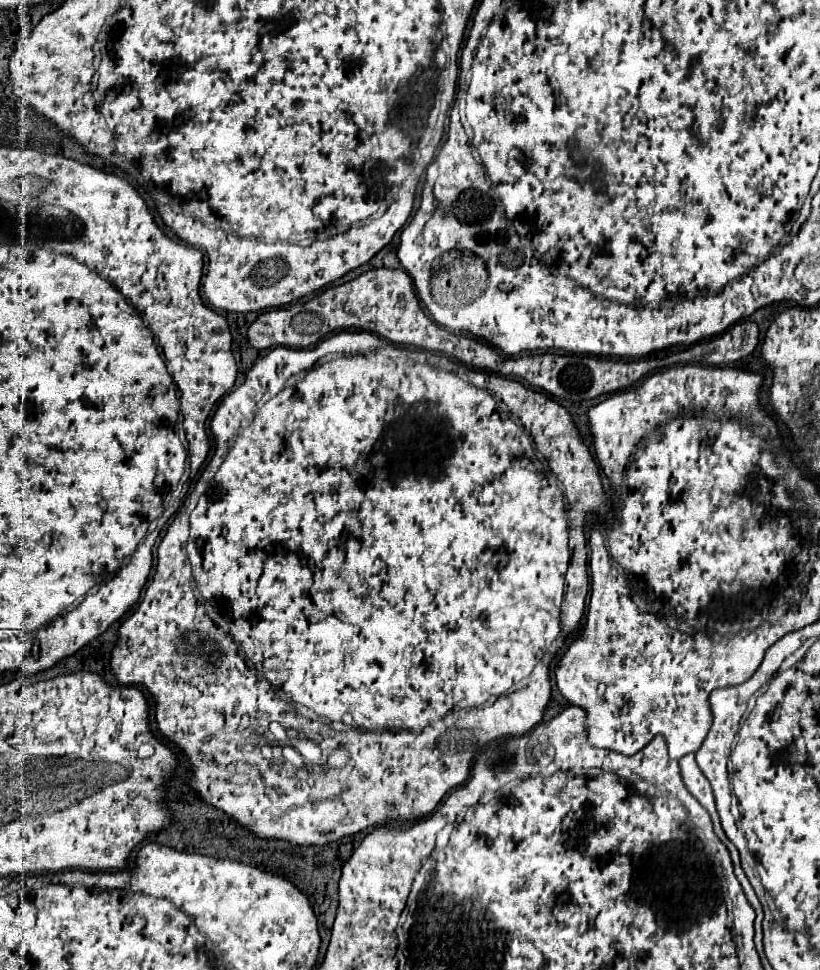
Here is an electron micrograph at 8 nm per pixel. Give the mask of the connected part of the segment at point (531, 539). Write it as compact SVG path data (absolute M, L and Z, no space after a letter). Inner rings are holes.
M340 331L340 333L336 333L336 335L328 337L328 339L324 339L320 345L316 345L316 347L312 347L312 349L286 349L286 347L276 347L276 349L272 349L266 357L262 357L260 361L256 361L254 367L248 371L246 381L244 381L236 391L228 393L228 395L222 399L222 403L218 405L218 409L216 409L216 413L214 413L214 417L212 417L212 425L210 425L210 427L212 427L212 435L214 435L214 439L216 439L216 451L214 451L214 457L210 459L210 463L206 465L204 473L200 475L198 487L186 497L184 505L182 505L178 513L176 513L172 525L168 527L168 531L166 531L162 543L158 546L158 565L156 565L156 573L154 573L154 577L152 577L152 583L148 583L148 587L146 587L146 593L150 593L150 605L146 605L146 593L144 593L144 599L140 601L140 605L136 607L136 611L134 611L134 613L122 623L122 627L120 627L118 643L116 643L114 651L112 651L112 661L110 661L110 663L112 663L112 671L114 671L116 679L118 679L118 683L120 683L120 685L140 685L140 687L144 687L144 689L152 695L152 699L154 699L154 703L156 703L156 723L158 723L160 733L162 733L168 741L172 741L174 745L178 745L180 751L184 753L184 759L192 765L192 771L194 771L194 773L192 773L192 779L190 779L190 787L194 787L194 789L202 795L202 799L204 799L206 803L210 803L212 807L216 807L216 809L228 813L228 815L234 817L242 827L250 829L250 831L252 831L254 835L258 835L258 837L284 839L284 841L292 841L292 843L296 843L296 845L324 845L324 843L336 841L336 839L340 839L340 837L354 835L354 833L358 833L358 831L362 831L362 829L366 829L366 827L370 827L370 825L376 827L376 825L388 823L388 821L392 821L392 819L414 819L414 817L428 815L428 813L440 803L440 799L442 799L450 789L462 785L462 783L470 777L472 761L474 761L474 757L476 757L476 753L478 753L480 749L484 749L490 741L500 739L500 737L504 737L504 735L524 735L524 733L528 733L534 725L538 725L538 723L542 721L544 709L546 709L546 705L548 705L548 701L550 701L550 689L552 689L552 687L550 687L549 677L549 664L552 661L550 657L557 654L558 649L560 649L562 643L564 643L564 639L568 637L568 633L574 633L574 631L578 629L580 619L582 619L582 613L584 613L585 610L586 593L588 593L588 565L586 565L584 525L586 525L586 519L588 519L588 513L590 513L590 511L592 511L592 515L600 515L600 517L606 515L606 513L608 513L608 501L606 501L606 497L604 497L604 489L602 489L602 481L600 481L600 469L598 469L598 465L596 465L596 461L594 461L594 457L592 457L592 453L590 453L590 449L588 449L588 445L582 441L582 437L580 437L580 433L578 433L578 429L576 429L576 425L574 425L570 413L568 413L564 407L560 407L556 401L550 401L550 399L544 397L542 393L534 391L534 389L530 389L530 387L524 387L522 383L518 383L518 381L514 381L514 379L508 379L508 377L502 377L502 375L494 375L494 373L488 375L488 373L482 373L482 371L472 371L472 369L468 369L468 377L476 377L476 381L472 381L472 383L474 383L474 385L480 385L480 389L478 389L478 387L474 387L472 383L460 379L456 373L436 369L435 363L437 363L442 356L433 354L428 357L429 353L430 352L426 350L416 352L416 361L414 361L414 359L408 357L408 351L404 347L398 347L389 341L380 339L380 337L374 335L374 333L368 333L368 331L360 331L360 333ZM504 405L508 407L510 413L516 413L516 417L520 419L520 423L524 425L526 431L516 423L516 419L506 411ZM532 441L534 441L536 449L546 457L550 469L552 469L552 471L556 473L556 477L562 481L564 493L562 493L562 487L560 487L558 479L556 479L556 477L544 467L544 463L536 457L536 449L534 449ZM210 479L212 479L212 483L210 483L210 487L208 487L208 493L204 493L204 495L200 497L202 487L204 487L206 481L210 481ZM568 519L570 519L572 559L570 559L570 551L568 551ZM270 685L276 687L276 689L280 689L280 693L284 693L294 704L292 705L288 699L274 697L276 691L274 691ZM294 705L296 707L297 705L312 707L312 710L316 711L316 713L318 713L320 717L324 717L324 719L330 719L330 721L348 721L350 725L356 725L356 727L362 727L362 729L354 729L354 731L334 731L328 723L324 723L324 721L320 721L320 719L312 721L312 719L306 719L306 717L296 715L296 713L294 713ZM464 707L470 709L470 711L462 713L452 725L446 725L446 723L444 723L442 717L444 717L446 713L450 713L450 711L460 711L460 709L464 709ZM294 717L298 719L296 725L318 729L318 735L320 735L320 739L322 739L318 745L320 745L320 749L322 749L324 755L328 755L334 747L344 745L344 747L352 753L352 761L348 763L348 767L344 767L344 769L330 769L330 767L326 767L326 765L324 765L324 767L316 767L316 765L314 765L314 767L312 767L314 777L309 774L309 784L304 785L301 784L299 780L301 779L301 770L303 769L297 770L290 763L284 763L282 766L279 766L273 762L272 759L268 760L263 758L260 752L261 746L253 746L252 744L245 743L246 736L248 737L246 729L251 728L257 732L257 730L252 727L262 727L258 730L258 733L261 733L266 738L263 729L268 733L268 725L270 725L272 721L284 721L284 723L292 725L292 719L294 719ZM418 723L432 723L432 725L428 725L422 733L410 731L410 727L414 727L414 725L418 725Z

